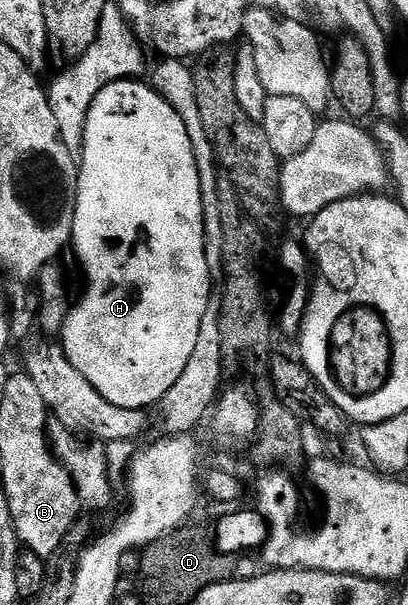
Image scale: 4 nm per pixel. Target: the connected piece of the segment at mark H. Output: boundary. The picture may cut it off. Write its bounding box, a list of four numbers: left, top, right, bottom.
[61,79,213,410]

